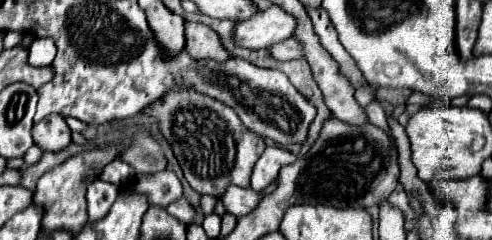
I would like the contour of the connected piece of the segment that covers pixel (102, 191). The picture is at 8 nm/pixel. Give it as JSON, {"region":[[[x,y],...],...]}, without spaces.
{"region":[[[94,180],[88,186],[88,222],[96,222],[104,218],[110,212],[110,206],[114,204],[118,196],[118,188],[104,180]]]}

